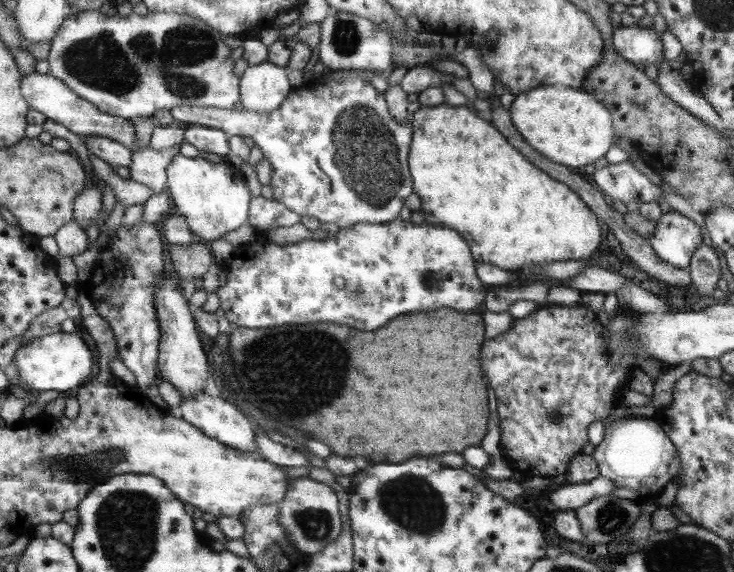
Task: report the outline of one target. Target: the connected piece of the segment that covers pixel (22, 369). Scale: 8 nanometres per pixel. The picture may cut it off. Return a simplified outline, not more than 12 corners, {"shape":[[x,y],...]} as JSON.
{"shape":[[78,332],[18,348],[19,384],[31,393],[82,386],[94,354]]}

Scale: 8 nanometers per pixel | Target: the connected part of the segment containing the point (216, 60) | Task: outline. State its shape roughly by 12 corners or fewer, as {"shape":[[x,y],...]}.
{"shape":[[190,15],[65,20],[50,75],[131,120],[232,108],[223,34]]}

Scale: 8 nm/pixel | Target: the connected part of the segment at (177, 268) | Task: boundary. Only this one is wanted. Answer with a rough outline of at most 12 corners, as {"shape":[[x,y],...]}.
{"shape":[[197,240],[168,245],[168,259],[180,279],[195,283],[212,264]]}

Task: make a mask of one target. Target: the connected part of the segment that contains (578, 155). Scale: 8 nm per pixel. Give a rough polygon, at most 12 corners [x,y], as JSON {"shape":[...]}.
{"shape":[[542,86],[510,114],[526,142],[582,168],[614,142],[611,112],[590,93]]}

